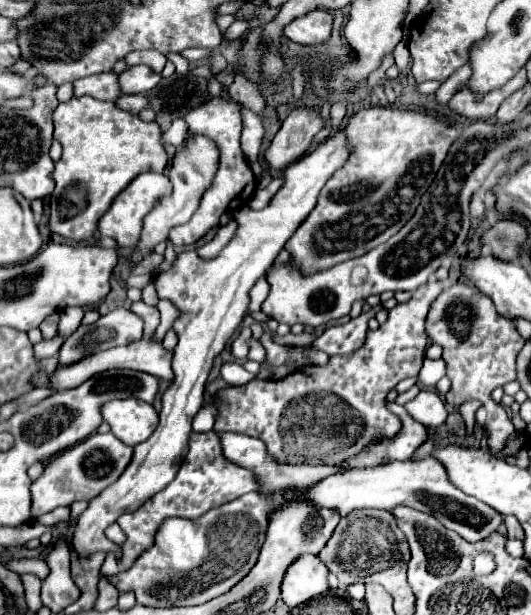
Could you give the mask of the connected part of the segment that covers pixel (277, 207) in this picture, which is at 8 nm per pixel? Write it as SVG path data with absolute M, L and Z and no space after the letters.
M342 126L336 134L320 142L312 154L302 156L284 170L284 184L266 208L256 212L244 206L234 212L238 230L216 258L200 258L196 250L180 252L172 268L154 276L158 298L170 300L180 310L180 316L172 324L174 332L178 334L178 344L172 358L174 380L162 394L160 424L154 434L134 448L132 462L124 474L112 486L102 490L100 496L96 496L78 518L72 534L72 550L78 558L86 558L94 552L114 552L118 546L106 540L104 530L114 524L120 514L138 510L148 498L164 490L174 480L182 460L188 454L192 420L204 404L204 386L212 370L212 362L226 348L244 316L248 314L252 286L268 272L286 240L316 206L320 190L328 178L332 178L332 174L346 164L350 154L352 144L346 138L346 126Z

